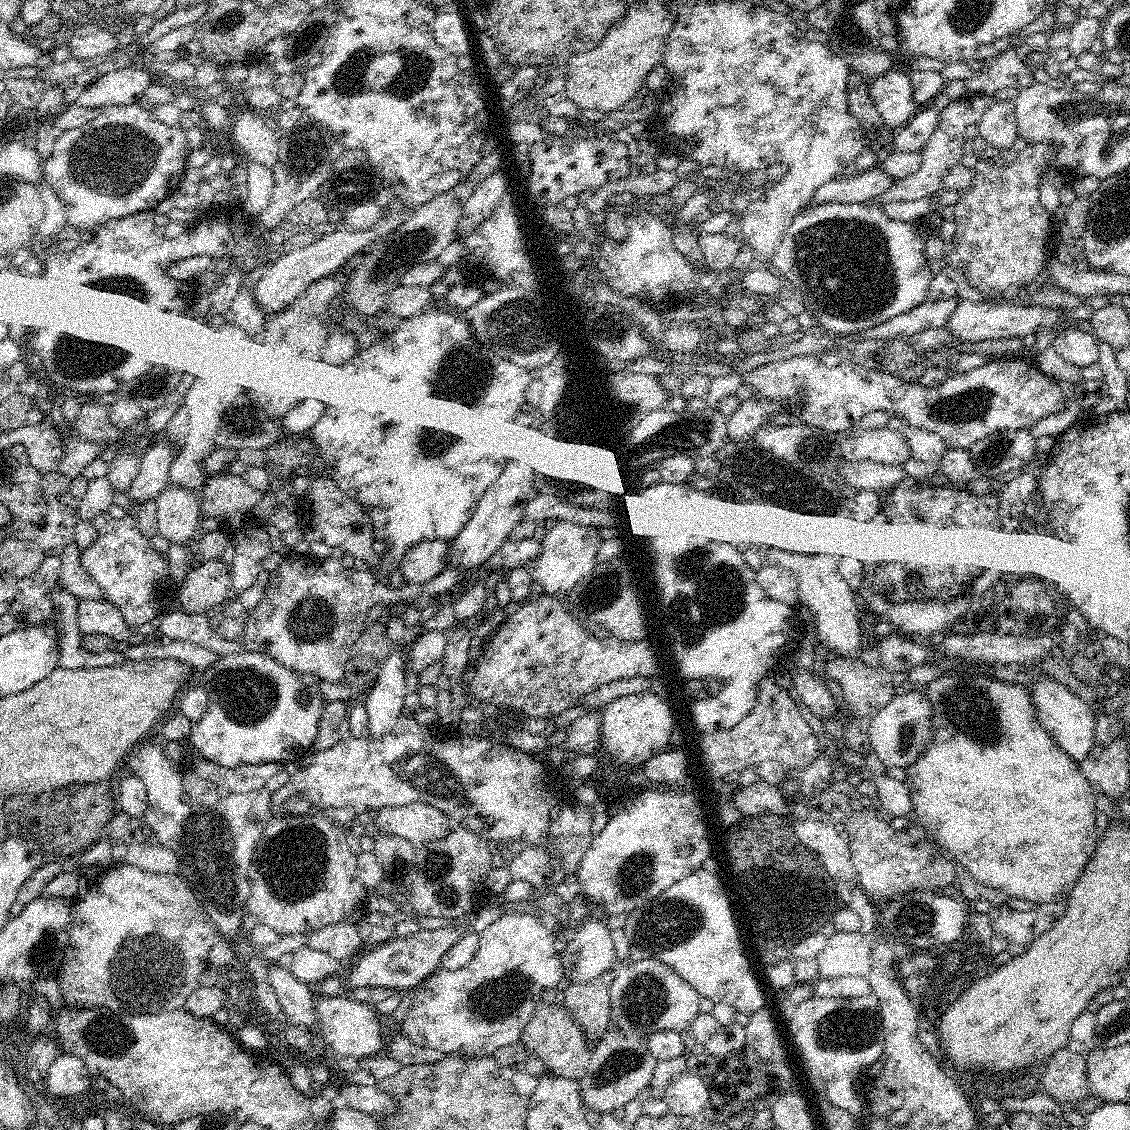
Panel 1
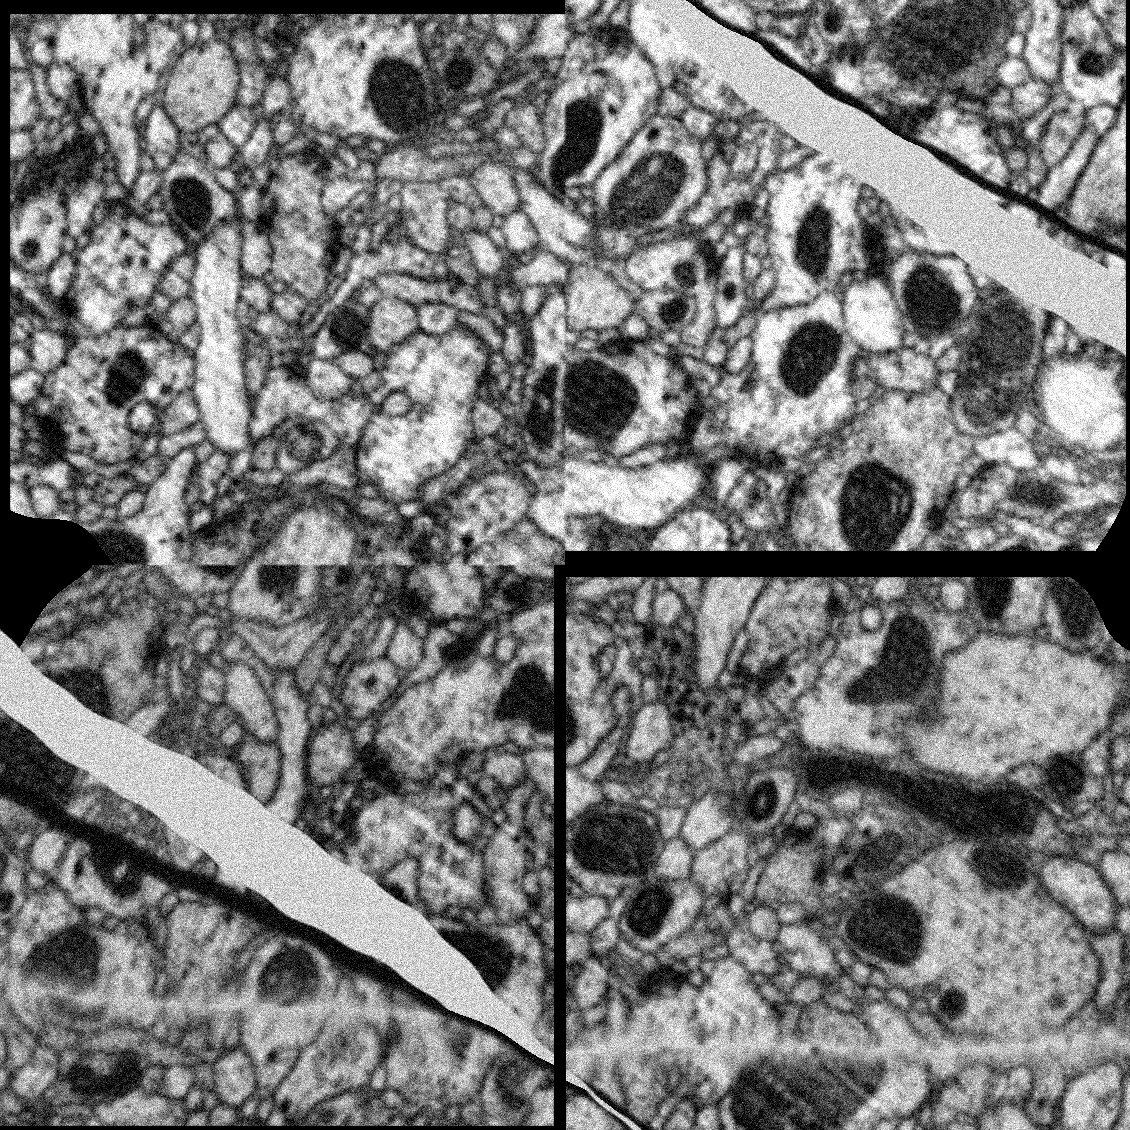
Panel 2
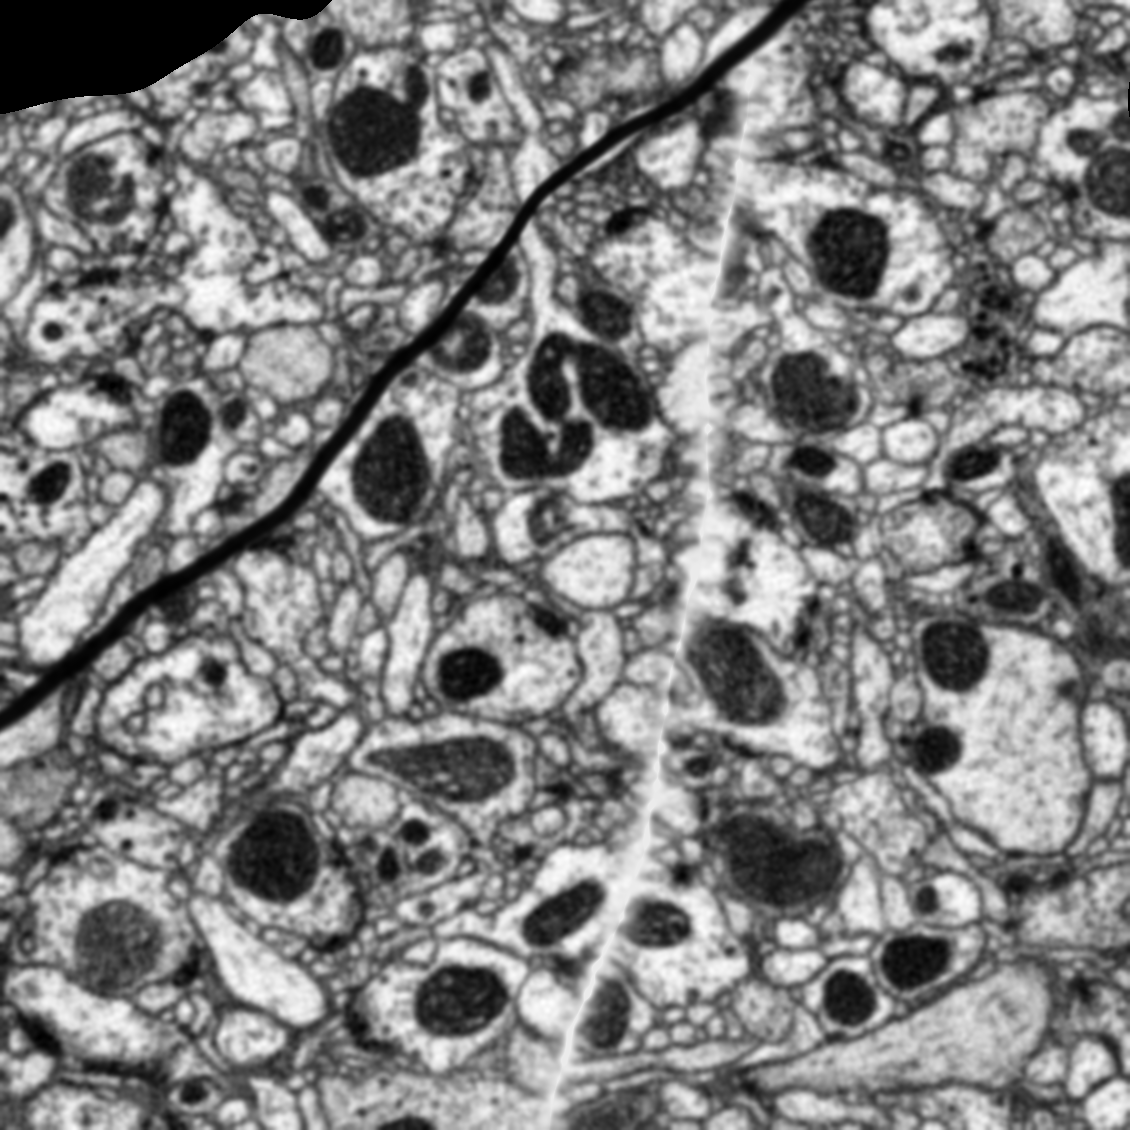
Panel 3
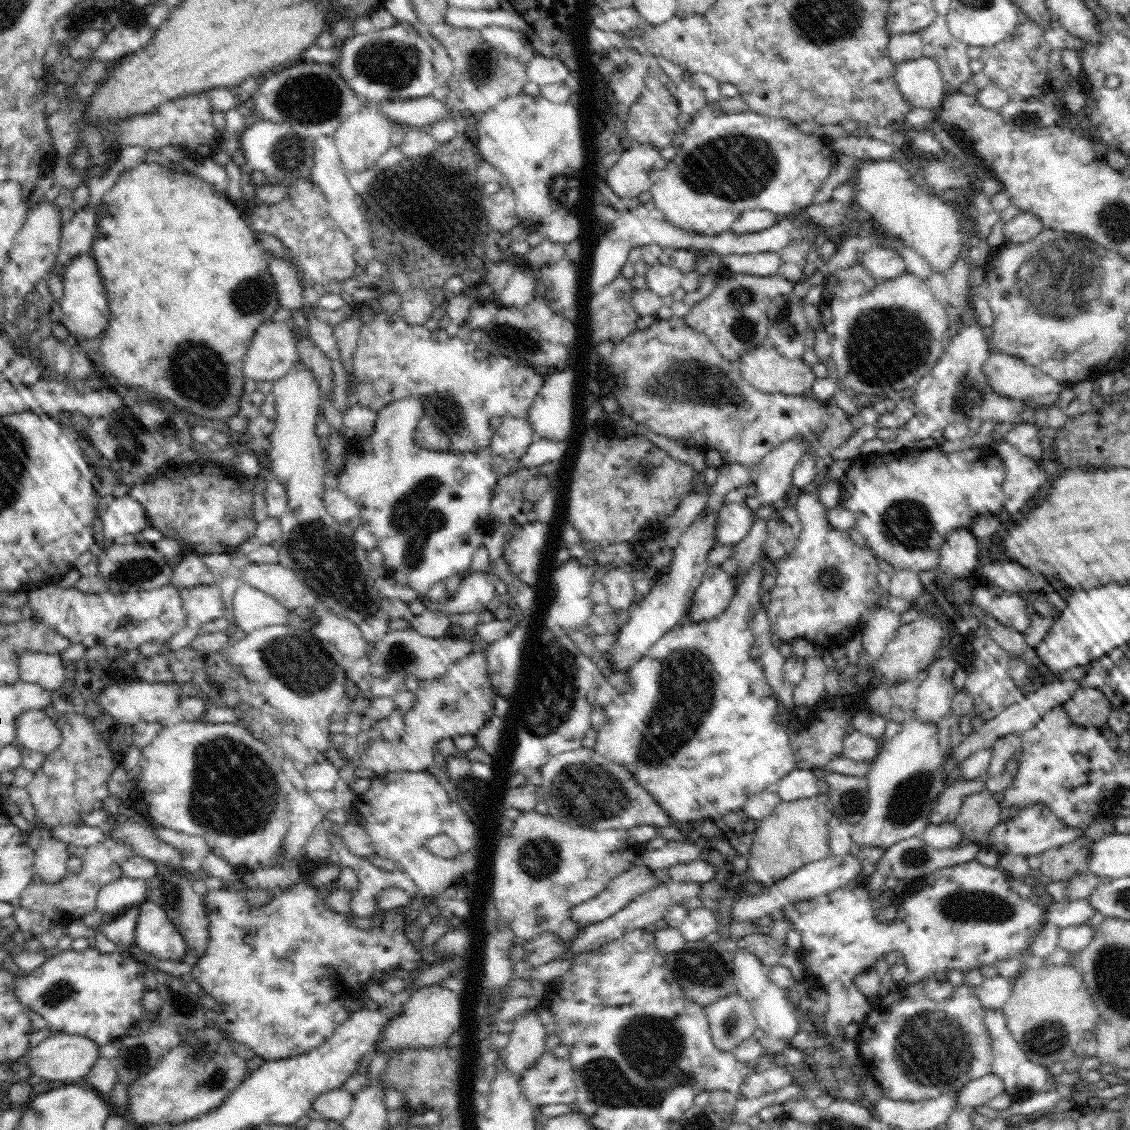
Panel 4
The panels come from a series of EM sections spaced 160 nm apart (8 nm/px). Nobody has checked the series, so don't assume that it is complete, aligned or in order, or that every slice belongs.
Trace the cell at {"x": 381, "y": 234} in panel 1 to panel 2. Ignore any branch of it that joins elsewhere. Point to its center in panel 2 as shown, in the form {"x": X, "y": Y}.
{"x": 162, "y": 135}

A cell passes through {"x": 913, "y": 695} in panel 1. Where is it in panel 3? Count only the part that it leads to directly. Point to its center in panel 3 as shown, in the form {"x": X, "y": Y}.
{"x": 905, "y": 697}

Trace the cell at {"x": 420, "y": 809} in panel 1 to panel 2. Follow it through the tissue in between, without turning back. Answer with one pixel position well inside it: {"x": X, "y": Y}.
{"x": 592, "y": 300}

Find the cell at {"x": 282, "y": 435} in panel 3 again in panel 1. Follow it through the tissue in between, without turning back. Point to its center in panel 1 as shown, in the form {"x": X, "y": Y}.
{"x": 296, "y": 423}

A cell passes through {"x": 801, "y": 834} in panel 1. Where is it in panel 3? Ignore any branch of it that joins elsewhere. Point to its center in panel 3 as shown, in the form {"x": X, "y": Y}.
{"x": 896, "y": 912}

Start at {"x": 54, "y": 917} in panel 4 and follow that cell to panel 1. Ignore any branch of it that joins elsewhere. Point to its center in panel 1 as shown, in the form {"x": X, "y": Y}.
{"x": 941, "y": 151}

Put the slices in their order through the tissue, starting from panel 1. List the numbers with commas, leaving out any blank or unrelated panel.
1, 4, 3, 2

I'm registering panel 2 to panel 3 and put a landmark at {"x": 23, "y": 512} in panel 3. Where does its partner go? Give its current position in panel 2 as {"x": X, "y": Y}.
{"x": 134, "y": 391}

